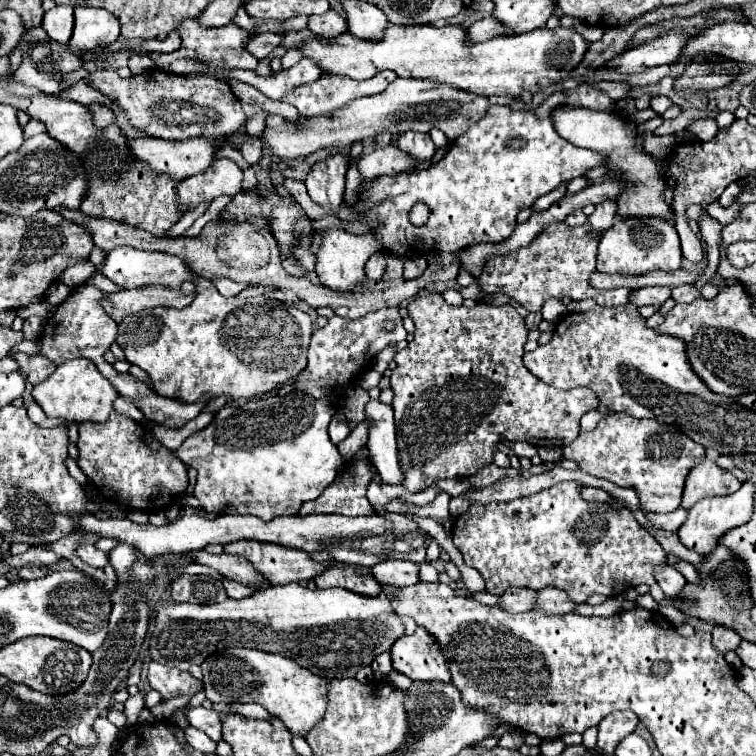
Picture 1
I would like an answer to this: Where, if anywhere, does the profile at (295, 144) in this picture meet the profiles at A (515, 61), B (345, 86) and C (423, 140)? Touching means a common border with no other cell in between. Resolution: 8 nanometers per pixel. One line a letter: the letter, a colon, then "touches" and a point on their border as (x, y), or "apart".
A: touches (445, 82)
B: touches (349, 103)
C: touches (413, 130)

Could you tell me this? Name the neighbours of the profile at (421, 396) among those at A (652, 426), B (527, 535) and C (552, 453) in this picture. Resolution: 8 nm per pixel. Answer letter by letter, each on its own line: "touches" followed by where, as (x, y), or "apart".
A: touches (572, 440)
B: apart
C: touches (550, 446)

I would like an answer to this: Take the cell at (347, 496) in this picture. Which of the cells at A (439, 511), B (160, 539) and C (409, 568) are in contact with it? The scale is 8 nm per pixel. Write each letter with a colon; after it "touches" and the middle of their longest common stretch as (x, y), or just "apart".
A: apart
B: touches (335, 514)
C: apart

